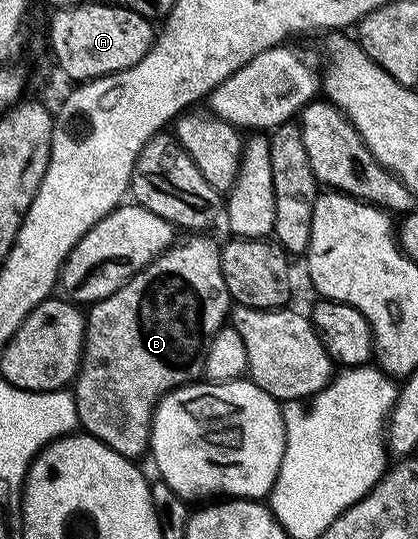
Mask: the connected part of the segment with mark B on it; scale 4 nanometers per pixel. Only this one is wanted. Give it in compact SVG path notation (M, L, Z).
M190 236L187 242L179 241L170 247L165 254L148 263L136 276L132 276L112 296L93 303L86 314L86 339L82 349L82 363L78 369L78 377L72 383L72 393L76 400L76 412L78 413L79 427L85 433L91 434L96 440L100 440L112 452L120 452L120 456L131 460L138 460L150 448L150 425L154 422L154 409L158 407L158 401L166 394L171 394L180 386L189 386L201 379L206 372L206 353L210 347L210 341L216 336L216 332L227 325L232 314L232 299L228 292L228 284L224 284L224 272L220 257L220 246L216 241L206 238L210 236Z

